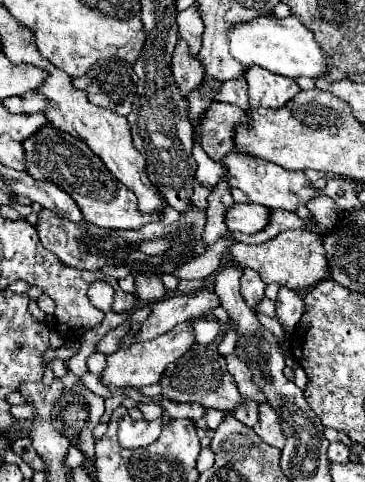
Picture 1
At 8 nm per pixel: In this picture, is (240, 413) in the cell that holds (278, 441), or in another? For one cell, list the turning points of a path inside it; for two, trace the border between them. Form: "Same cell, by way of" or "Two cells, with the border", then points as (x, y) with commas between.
Two cells, with the border (252, 427), (257, 423), (259, 404)

